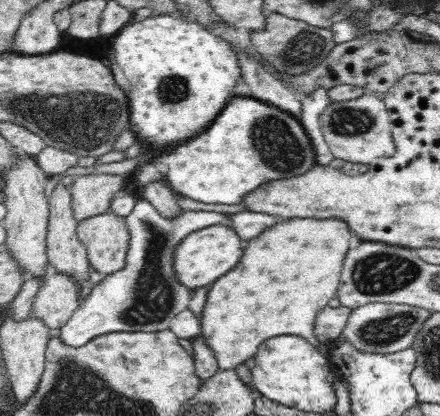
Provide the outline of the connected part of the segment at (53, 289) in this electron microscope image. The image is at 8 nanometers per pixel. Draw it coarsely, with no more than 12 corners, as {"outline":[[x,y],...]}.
{"outline":[[51,273],[31,317],[49,329],[65,326],[80,304],[69,275]]}

